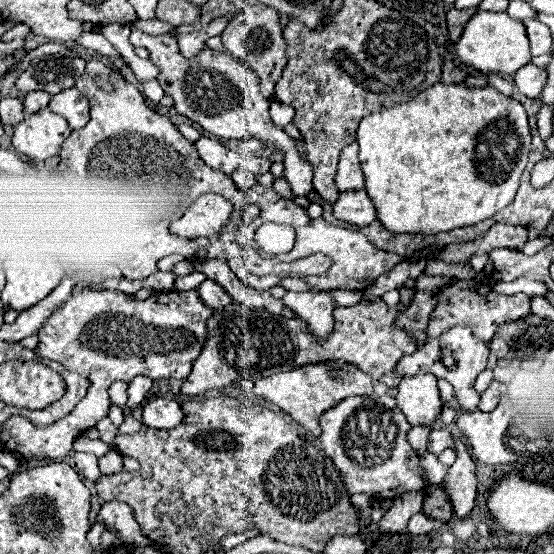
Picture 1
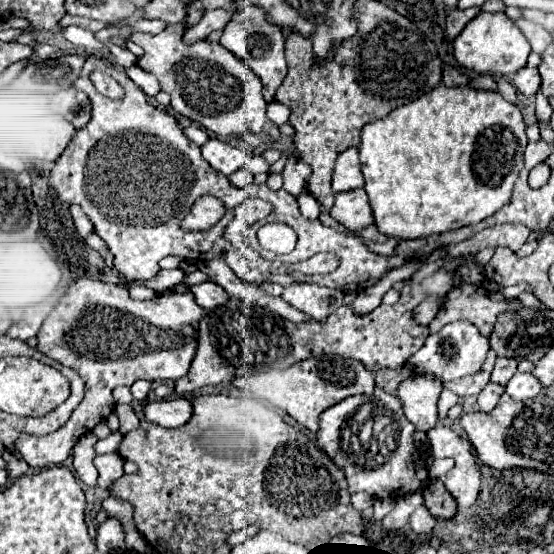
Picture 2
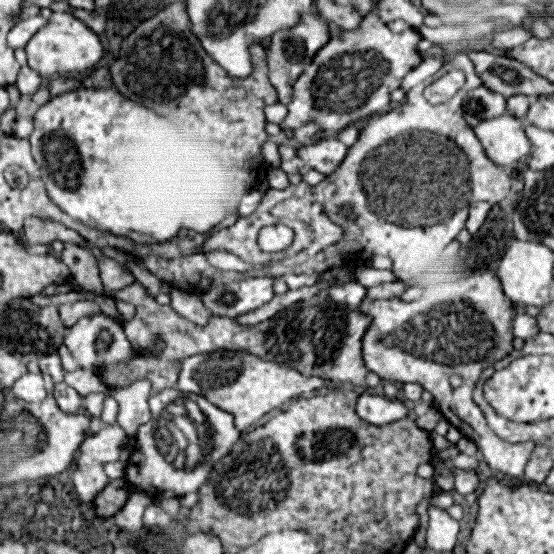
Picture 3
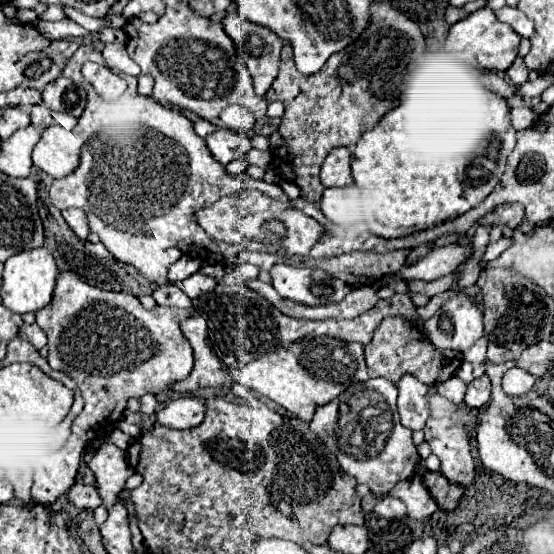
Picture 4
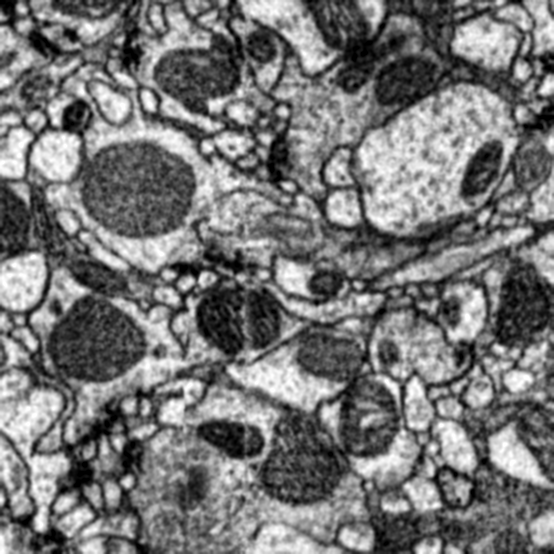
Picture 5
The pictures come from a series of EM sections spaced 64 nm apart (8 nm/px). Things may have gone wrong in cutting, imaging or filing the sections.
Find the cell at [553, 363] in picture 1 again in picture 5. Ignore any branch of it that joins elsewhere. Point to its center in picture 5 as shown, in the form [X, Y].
[535, 357]

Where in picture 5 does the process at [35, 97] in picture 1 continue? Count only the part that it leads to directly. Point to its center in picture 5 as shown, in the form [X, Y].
[36, 119]

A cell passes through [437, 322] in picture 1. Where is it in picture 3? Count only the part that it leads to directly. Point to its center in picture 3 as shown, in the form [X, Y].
[70, 314]

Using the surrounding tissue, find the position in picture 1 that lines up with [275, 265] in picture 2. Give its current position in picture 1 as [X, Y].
[275, 265]

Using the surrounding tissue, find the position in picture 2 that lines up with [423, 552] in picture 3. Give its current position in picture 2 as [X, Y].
[130, 552]

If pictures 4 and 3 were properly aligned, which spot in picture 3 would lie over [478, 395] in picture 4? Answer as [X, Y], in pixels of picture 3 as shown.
[70, 403]

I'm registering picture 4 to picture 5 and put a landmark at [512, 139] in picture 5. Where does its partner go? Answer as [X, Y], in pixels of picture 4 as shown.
[507, 140]

